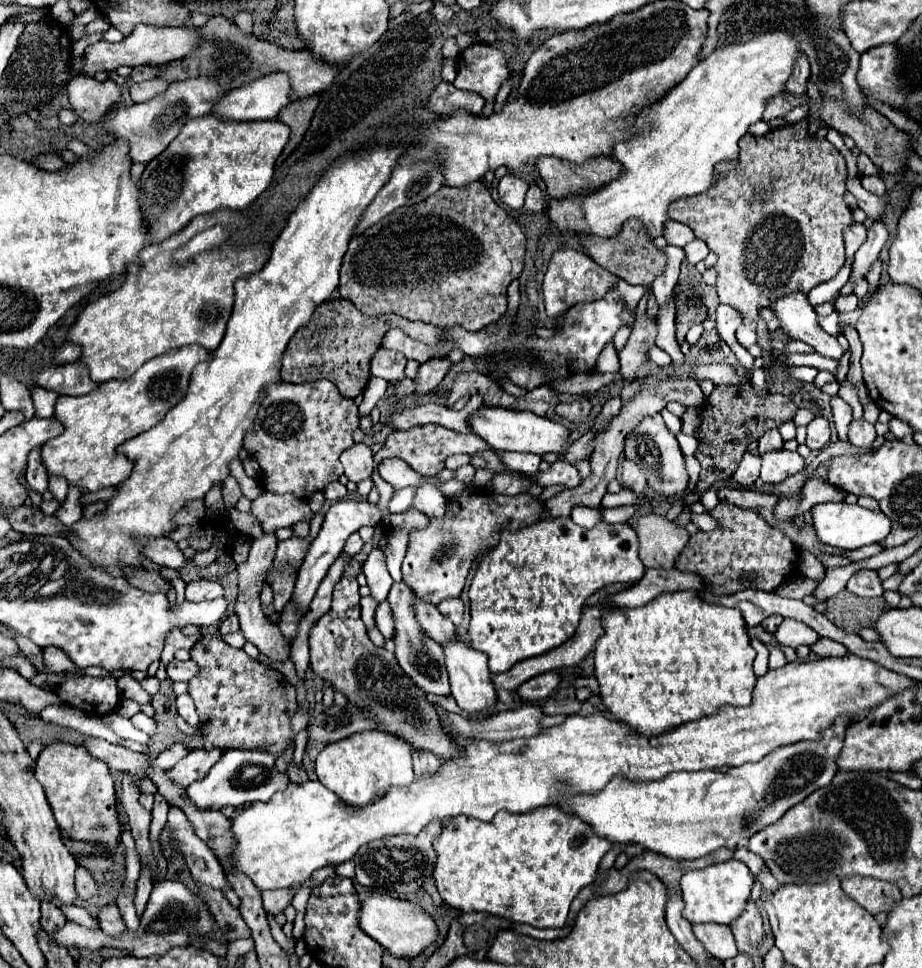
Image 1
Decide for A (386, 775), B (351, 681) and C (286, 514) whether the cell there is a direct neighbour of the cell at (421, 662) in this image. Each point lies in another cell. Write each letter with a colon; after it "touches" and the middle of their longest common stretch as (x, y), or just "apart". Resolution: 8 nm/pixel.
A: apart
B: touches (408, 675)
C: apart

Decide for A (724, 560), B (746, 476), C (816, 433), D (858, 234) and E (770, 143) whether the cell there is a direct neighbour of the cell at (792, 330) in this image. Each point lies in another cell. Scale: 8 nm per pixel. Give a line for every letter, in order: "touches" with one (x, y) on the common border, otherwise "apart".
A: apart
B: apart
C: apart
D: apart
E: touches (786, 294)

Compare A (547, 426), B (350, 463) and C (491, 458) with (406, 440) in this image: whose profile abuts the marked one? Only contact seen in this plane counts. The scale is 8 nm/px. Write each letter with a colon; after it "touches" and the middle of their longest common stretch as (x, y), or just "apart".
A: touches (481, 438)
B: touches (373, 465)
C: touches (479, 451)

